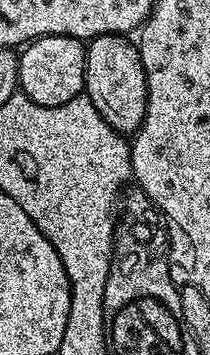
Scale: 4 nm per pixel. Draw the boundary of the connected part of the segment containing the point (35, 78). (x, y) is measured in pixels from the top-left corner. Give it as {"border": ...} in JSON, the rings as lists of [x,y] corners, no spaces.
{"border":[[[54,36],[35,38],[19,51],[19,93],[25,94],[34,104],[57,106],[84,94],[84,69],[86,68],[86,46],[79,38]]]}

